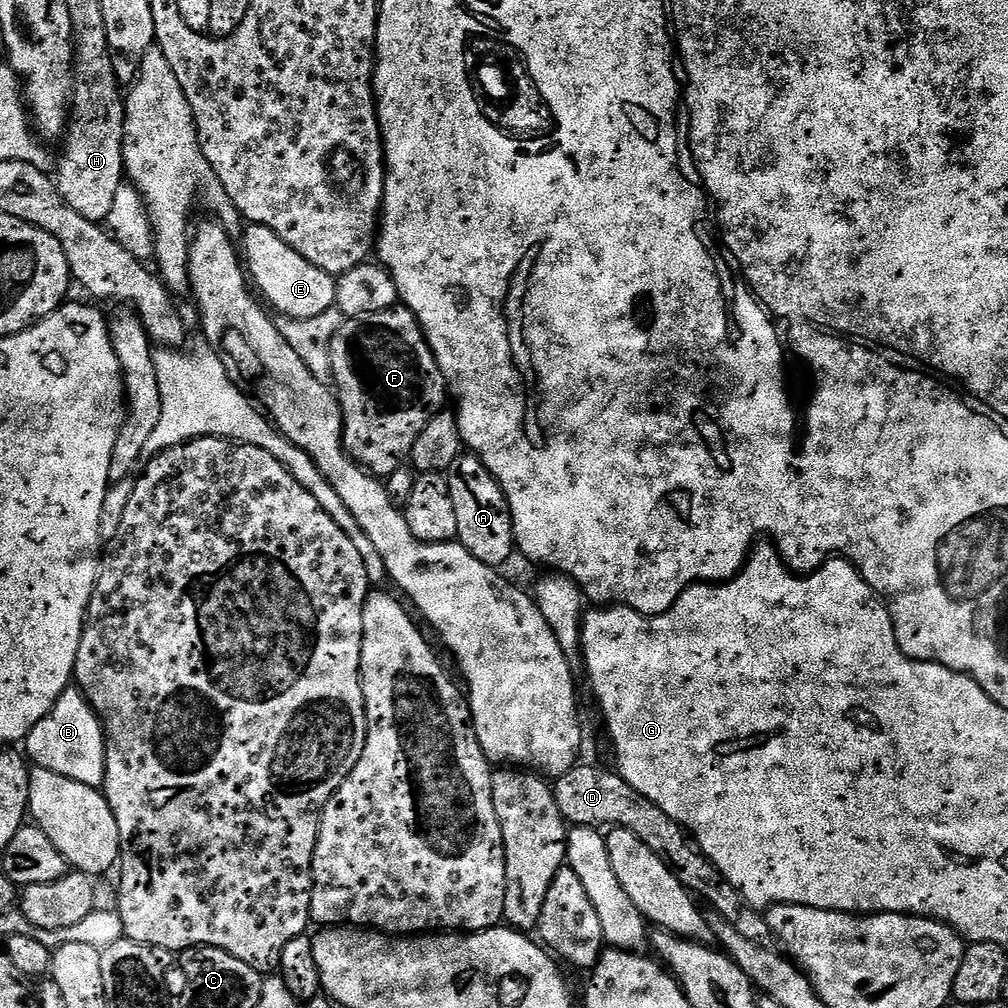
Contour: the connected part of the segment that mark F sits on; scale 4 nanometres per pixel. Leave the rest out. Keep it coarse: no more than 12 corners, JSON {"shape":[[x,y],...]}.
{"shape":[[418,318],[345,319],[328,349],[344,446],[377,478],[450,396]]}

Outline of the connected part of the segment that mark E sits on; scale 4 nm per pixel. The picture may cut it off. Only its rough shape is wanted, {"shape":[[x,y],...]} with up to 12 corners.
{"shape":[[245,229],[246,272],[288,318],[334,307],[336,277],[274,230]]}

